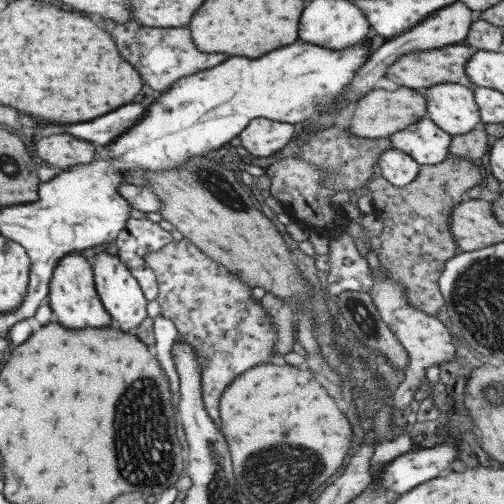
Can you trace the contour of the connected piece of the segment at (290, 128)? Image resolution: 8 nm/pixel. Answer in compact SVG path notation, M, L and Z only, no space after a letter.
M258 118L242 134L243 146L252 156L268 158L282 152L296 136L296 126L291 123Z

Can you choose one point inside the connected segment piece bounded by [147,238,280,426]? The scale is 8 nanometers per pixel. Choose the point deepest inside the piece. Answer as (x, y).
(215, 310)

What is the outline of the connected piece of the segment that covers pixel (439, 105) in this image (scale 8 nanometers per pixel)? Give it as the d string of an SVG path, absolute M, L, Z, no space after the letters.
M442 82L422 90L426 97L426 117L448 134L466 134L482 126L473 89Z

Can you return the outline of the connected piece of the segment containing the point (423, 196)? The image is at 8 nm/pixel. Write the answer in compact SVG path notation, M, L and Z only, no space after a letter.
M448 154L440 164L420 165L418 176L406 186L394 186L384 177L378 177L368 185L374 209L380 212L384 224L377 236L380 266L383 270L391 266L393 271L389 278L403 284L407 303L426 314L434 316L445 308L439 278L446 262L458 253L451 231L453 208L465 200L468 190L482 184L484 176L483 169L469 159Z

